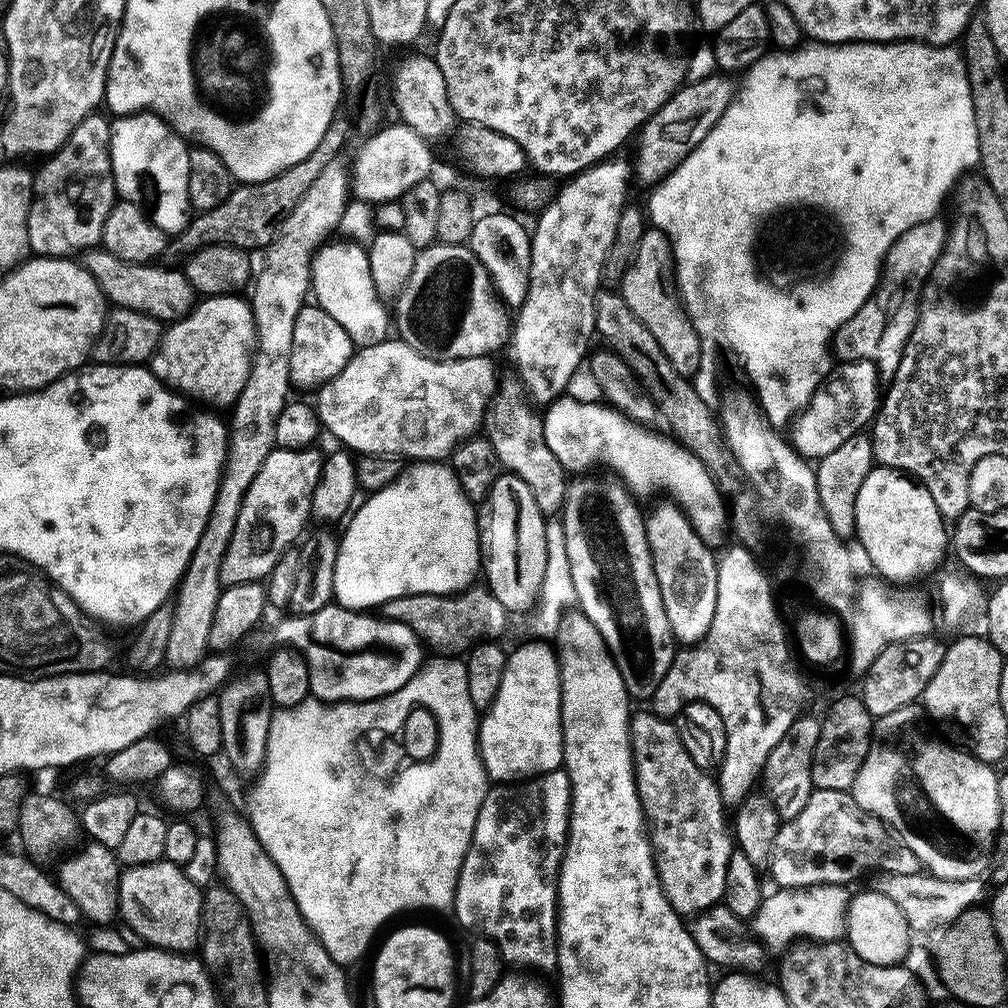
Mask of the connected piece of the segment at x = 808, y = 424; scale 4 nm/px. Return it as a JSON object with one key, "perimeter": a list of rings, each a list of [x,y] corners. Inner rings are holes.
{"perimeter":[[[857,360],[844,362],[839,366],[841,368],[836,372],[836,380],[844,385],[841,388],[827,388],[827,386],[817,388],[803,411],[795,417],[796,425],[792,428],[790,444],[801,457],[819,458],[830,454],[830,450],[838,450],[838,446],[842,446],[842,442],[853,429],[867,429],[878,410],[876,365],[871,360]],[[852,424],[856,428],[852,428]]]}

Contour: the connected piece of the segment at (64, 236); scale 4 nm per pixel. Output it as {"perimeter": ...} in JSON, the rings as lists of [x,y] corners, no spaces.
{"perimeter":[[[100,114],[87,116],[70,134],[70,138],[61,148],[47,157],[40,169],[35,169],[32,181],[32,201],[30,214],[26,222],[26,234],[30,234],[32,252],[40,258],[72,258],[95,249],[102,241],[104,223],[110,214],[112,205],[118,199],[116,180],[112,177],[114,161],[108,147],[112,141],[109,121]]]}

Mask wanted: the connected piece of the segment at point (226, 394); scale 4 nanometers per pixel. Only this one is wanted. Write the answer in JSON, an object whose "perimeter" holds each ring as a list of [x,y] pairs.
{"perimeter":[[[236,294],[201,299],[187,316],[169,323],[151,358],[150,371],[173,392],[189,401],[201,400],[204,403],[201,405],[213,409],[235,405],[246,386],[256,347],[252,305],[247,299],[240,299],[244,298]]]}

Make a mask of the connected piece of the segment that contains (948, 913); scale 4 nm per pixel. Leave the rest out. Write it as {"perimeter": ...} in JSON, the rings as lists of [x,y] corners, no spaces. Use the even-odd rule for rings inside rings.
{"perimeter":[[[923,871],[914,874],[894,874],[880,872],[871,877],[871,887],[878,894],[886,894],[890,902],[898,902],[902,914],[906,914],[906,922],[917,933],[927,933],[935,929],[941,922],[956,920],[968,908],[975,908],[984,896],[984,880],[943,880]],[[940,920],[940,921],[939,921]],[[928,928],[928,929],[927,929]]]}

